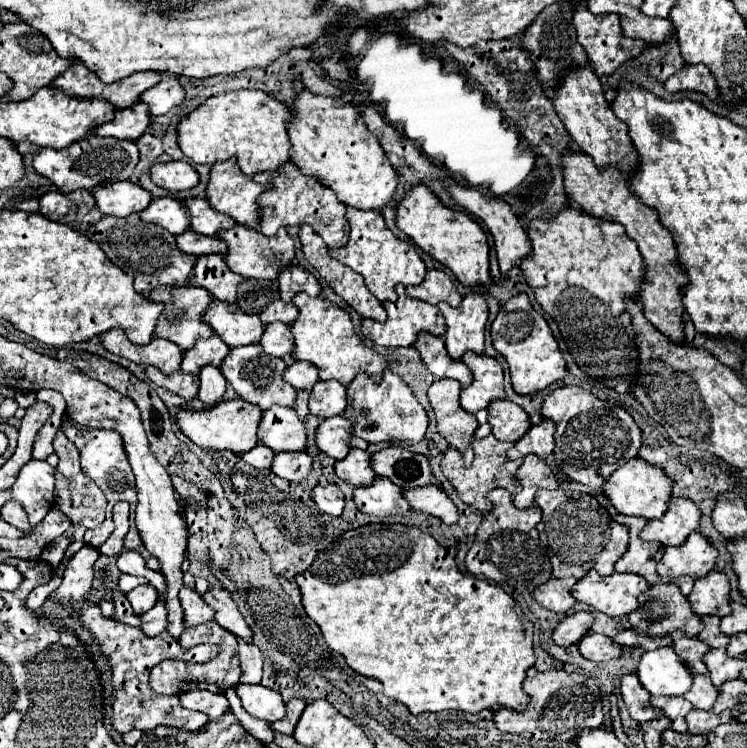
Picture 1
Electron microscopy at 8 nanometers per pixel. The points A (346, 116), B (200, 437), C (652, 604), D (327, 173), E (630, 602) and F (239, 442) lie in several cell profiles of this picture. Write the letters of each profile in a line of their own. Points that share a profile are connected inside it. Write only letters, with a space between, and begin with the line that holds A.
A D
B F
C
E

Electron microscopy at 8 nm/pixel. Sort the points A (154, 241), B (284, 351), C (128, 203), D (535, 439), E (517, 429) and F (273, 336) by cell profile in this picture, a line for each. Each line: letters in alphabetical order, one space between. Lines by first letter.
A
B F
C
D
E

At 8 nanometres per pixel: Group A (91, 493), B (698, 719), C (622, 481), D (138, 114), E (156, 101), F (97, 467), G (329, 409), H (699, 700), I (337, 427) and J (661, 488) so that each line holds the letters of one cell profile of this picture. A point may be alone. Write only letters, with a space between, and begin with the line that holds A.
A
B
C J
D
E
F
G
H
I

